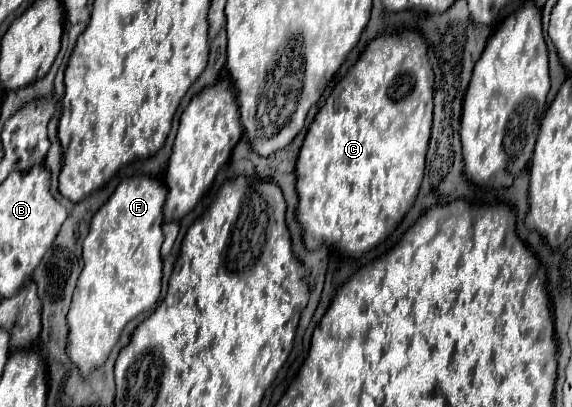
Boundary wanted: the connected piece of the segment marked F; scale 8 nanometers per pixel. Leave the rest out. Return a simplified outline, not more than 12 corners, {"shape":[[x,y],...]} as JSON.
{"shape":[[123,178],[83,240],[67,354],[87,378],[161,292],[163,202]]}

